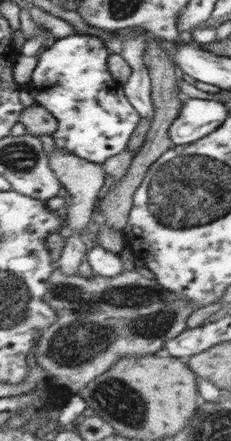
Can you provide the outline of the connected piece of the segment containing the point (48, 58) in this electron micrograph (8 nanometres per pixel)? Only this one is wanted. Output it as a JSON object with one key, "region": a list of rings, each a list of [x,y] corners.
{"region":[[[75,33],[53,39],[38,54],[31,81],[23,87],[37,100],[38,106],[49,110],[58,121],[58,128],[52,134],[56,146],[99,165],[127,148],[141,118],[128,102],[123,85],[110,74],[107,65],[110,55],[103,40],[94,35]]]}

